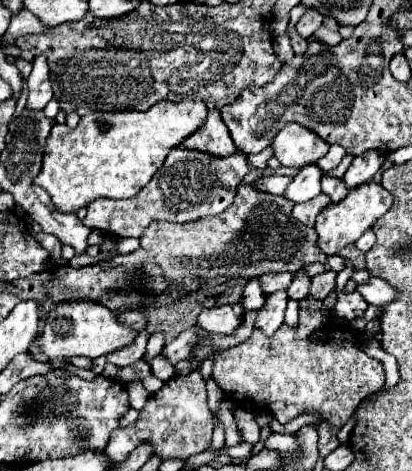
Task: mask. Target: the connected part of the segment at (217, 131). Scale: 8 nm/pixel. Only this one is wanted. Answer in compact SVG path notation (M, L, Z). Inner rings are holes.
M208 110L206 124L202 124L202 128L198 132L194 132L186 140L182 140L180 148L202 150L202 152L208 152L214 156L230 156L232 152L236 152L226 124L222 124L220 110Z

